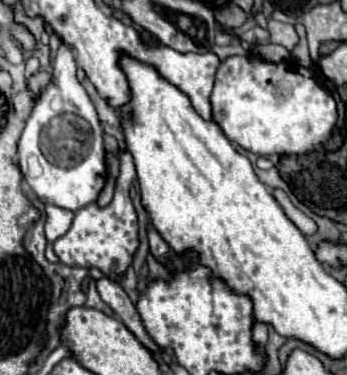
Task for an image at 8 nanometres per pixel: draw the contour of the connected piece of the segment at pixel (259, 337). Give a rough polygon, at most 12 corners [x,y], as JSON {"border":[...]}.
{"border":[[256,322],[253,326],[255,345],[264,347],[268,341],[268,325]]}

